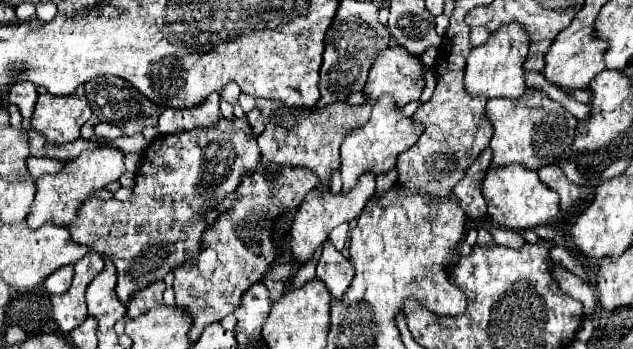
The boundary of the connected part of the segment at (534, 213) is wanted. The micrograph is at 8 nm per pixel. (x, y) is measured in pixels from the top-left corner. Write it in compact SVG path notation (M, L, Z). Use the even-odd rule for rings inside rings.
M511 163L507 167L491 167L483 179L483 197L487 201L489 215L507 229L535 229L541 223L551 221L559 213L559 195L545 187L535 171L527 171L527 167L519 167L519 163Z

